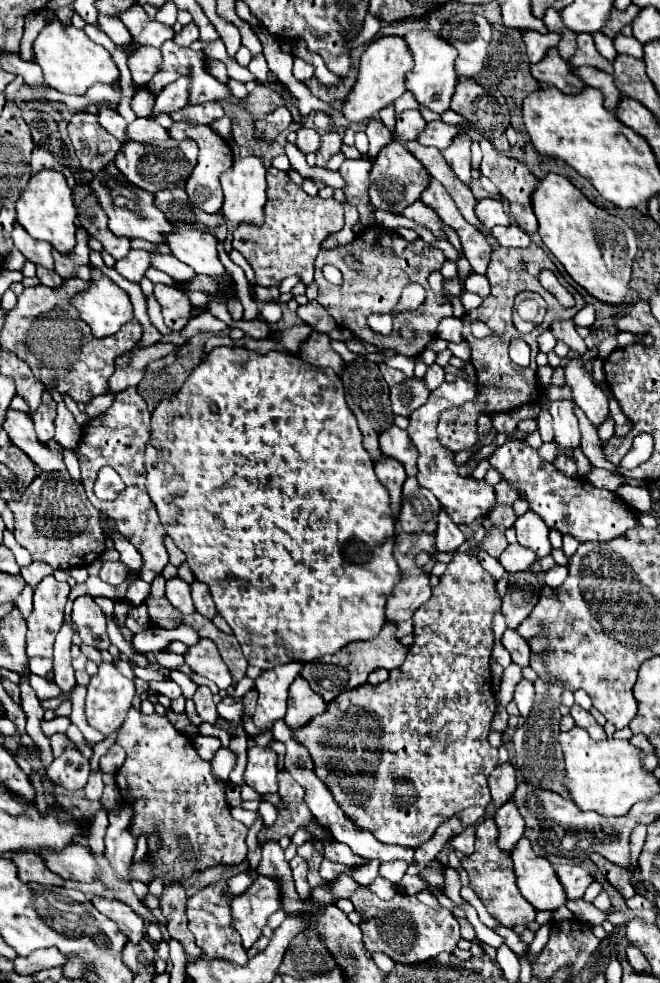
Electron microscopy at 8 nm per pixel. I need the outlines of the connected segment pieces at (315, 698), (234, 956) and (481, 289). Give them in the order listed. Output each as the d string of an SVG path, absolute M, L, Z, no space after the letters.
M296 676L292 682L292 696L288 698L288 712L284 716L284 722L294 728L302 726L324 708L326 702L320 698L320 694L316 694L302 676Z
M216 880L214 884L200 888L198 896L188 898L188 902L186 902L186 916L190 920L188 928L194 934L196 944L202 948L202 954L206 958L224 958L224 960L230 960L234 964L244 966L248 962L248 956L242 946L240 934L230 924L232 922L232 910L230 910L232 900L234 900L234 896L228 894L226 880Z
M470 274L470 276L466 278L466 290L468 290L468 292L476 292L476 294L480 294L482 298L486 298L486 296L490 294L490 282L488 282L488 278L482 276L482 274Z

